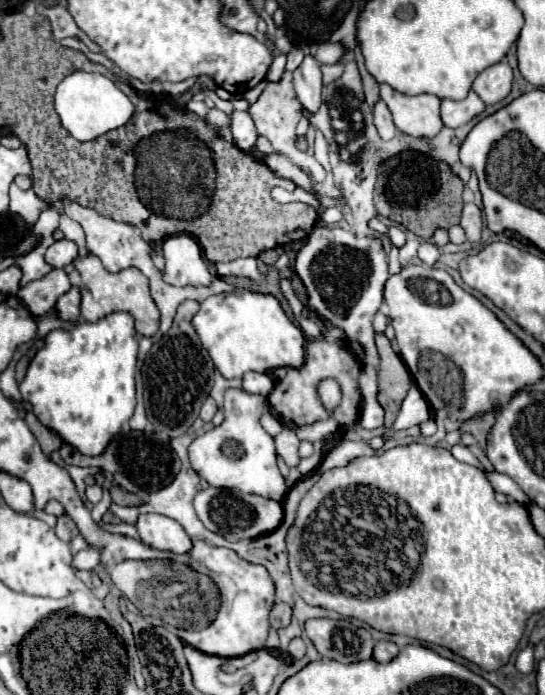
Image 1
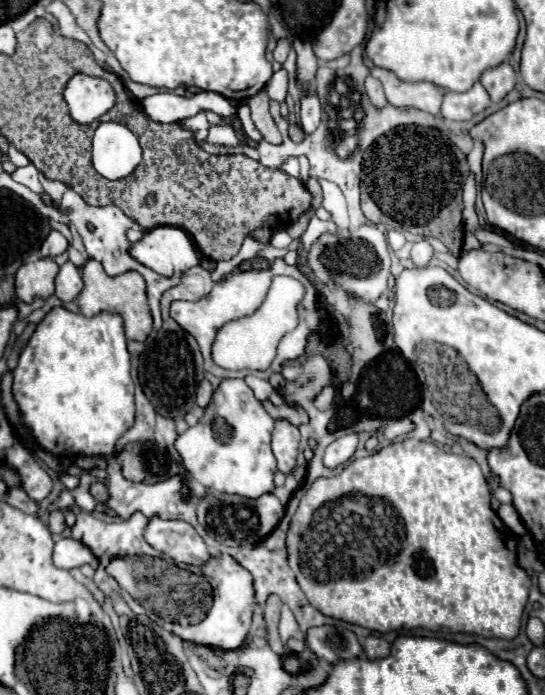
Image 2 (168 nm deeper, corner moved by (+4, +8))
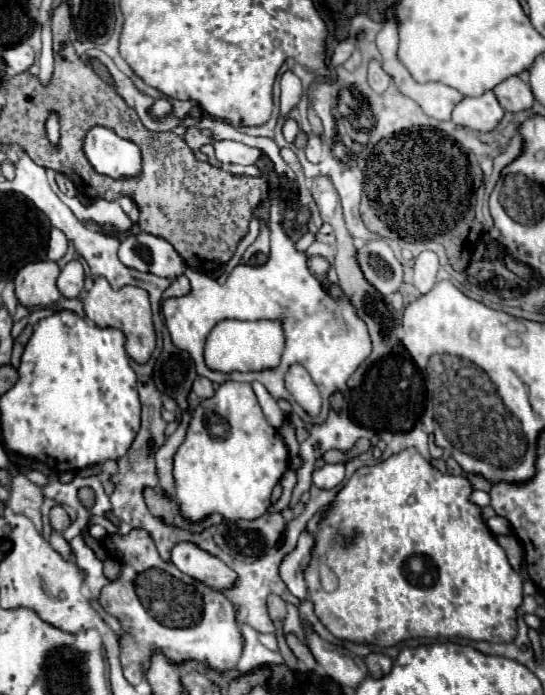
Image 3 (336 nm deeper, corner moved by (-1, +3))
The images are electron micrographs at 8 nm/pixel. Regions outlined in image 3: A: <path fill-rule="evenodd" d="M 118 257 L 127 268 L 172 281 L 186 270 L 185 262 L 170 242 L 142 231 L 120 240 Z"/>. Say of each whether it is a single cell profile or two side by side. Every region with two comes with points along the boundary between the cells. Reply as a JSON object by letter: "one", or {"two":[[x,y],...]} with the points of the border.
{"A":"one"}

